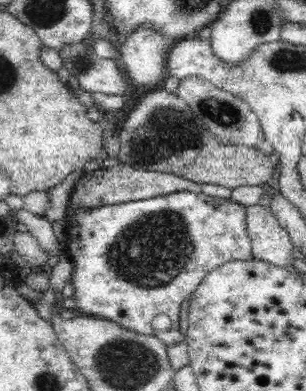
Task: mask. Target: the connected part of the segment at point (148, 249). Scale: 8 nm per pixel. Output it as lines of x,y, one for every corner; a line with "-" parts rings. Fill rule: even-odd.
192,191
97,208
74,208
69,201
60,236
65,253
73,263
76,306
87,315
113,321
142,335
159,337
167,346
181,343
181,304
189,300
201,281
221,264
253,258
246,208
230,198
214,198
-
160,314
166,314
171,323
165,332
157,331
153,325
153,319

